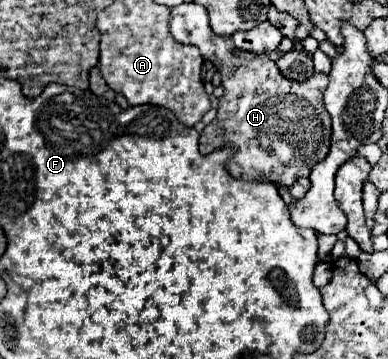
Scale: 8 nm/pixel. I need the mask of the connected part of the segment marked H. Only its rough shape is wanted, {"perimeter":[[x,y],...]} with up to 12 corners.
{"perimeter":[[222,65],[200,133],[232,177],[290,189],[330,153],[328,75]]}

